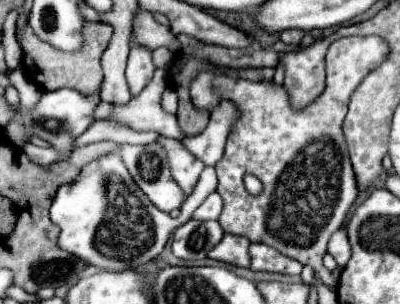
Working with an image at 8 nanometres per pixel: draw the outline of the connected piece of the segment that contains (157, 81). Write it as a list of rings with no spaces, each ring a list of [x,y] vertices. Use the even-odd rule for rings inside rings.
[[[157,68],[152,81],[138,97],[132,97],[122,105],[112,105],[112,113],[106,117],[106,121],[126,125],[134,131],[156,131],[164,137],[180,139],[182,133],[176,123],[176,115],[166,113],[161,105],[161,96],[167,87],[166,74],[165,69]]]

